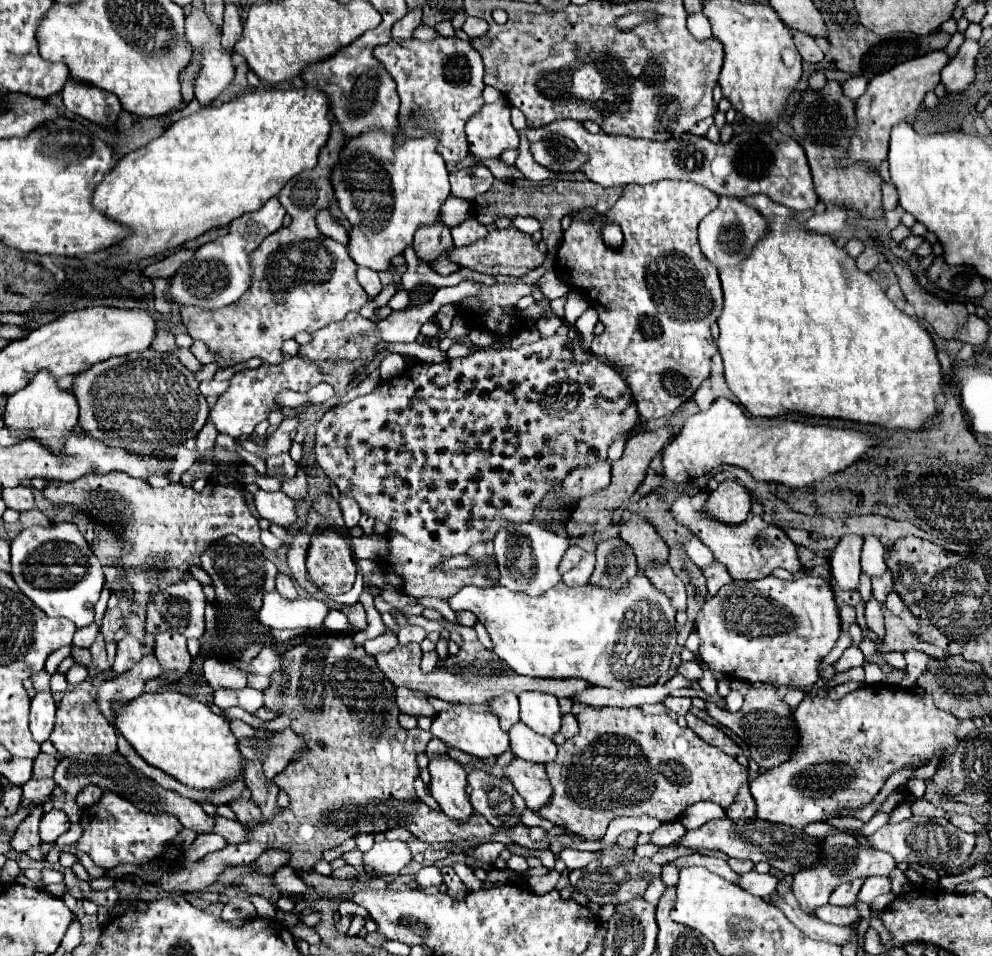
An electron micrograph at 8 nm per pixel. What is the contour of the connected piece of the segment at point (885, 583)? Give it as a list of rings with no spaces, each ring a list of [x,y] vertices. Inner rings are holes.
[[[885,571],[879,577],[873,577],[873,595],[879,603],[885,603],[885,597],[891,589],[893,589],[893,577],[889,571]]]

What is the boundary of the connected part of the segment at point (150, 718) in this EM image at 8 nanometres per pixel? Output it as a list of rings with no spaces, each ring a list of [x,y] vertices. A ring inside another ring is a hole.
[[[179,691],[141,693],[127,703],[113,703],[115,729],[153,767],[193,789],[219,789],[225,779],[241,779],[243,757],[229,723],[205,703]]]

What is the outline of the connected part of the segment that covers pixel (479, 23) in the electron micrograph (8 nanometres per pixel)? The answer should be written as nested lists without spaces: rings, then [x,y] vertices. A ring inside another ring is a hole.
[[[467,17],[465,23],[463,23],[463,31],[465,31],[471,39],[485,35],[487,29],[489,29],[489,27],[487,27],[487,21],[483,21],[483,19],[479,19],[479,17]]]

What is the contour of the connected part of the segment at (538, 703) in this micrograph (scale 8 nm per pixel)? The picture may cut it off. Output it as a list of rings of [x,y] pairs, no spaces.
[[[525,691],[519,695],[521,721],[533,731],[553,737],[561,727],[561,713],[557,697],[539,691]]]

